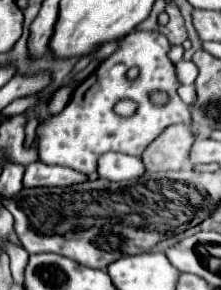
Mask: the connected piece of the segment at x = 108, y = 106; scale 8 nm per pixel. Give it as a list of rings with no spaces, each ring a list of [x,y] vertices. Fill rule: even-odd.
[[[136,29],[126,35],[118,51],[102,61],[100,67],[74,89],[70,105],[60,115],[46,117],[38,125],[38,161],[48,165],[68,165],[90,175],[96,173],[98,159],[104,153],[120,151],[128,155],[142,155],[146,143],[154,141],[166,127],[190,121],[190,107],[178,95],[180,81],[176,77],[174,63],[168,59],[168,51],[170,41],[160,31]],[[130,67],[140,69],[140,77],[136,81],[126,79],[126,71]],[[152,91],[166,91],[170,95],[170,103],[166,107],[152,105],[148,99]],[[122,99],[130,99],[138,105],[134,115],[122,117],[114,111],[114,103]]]

